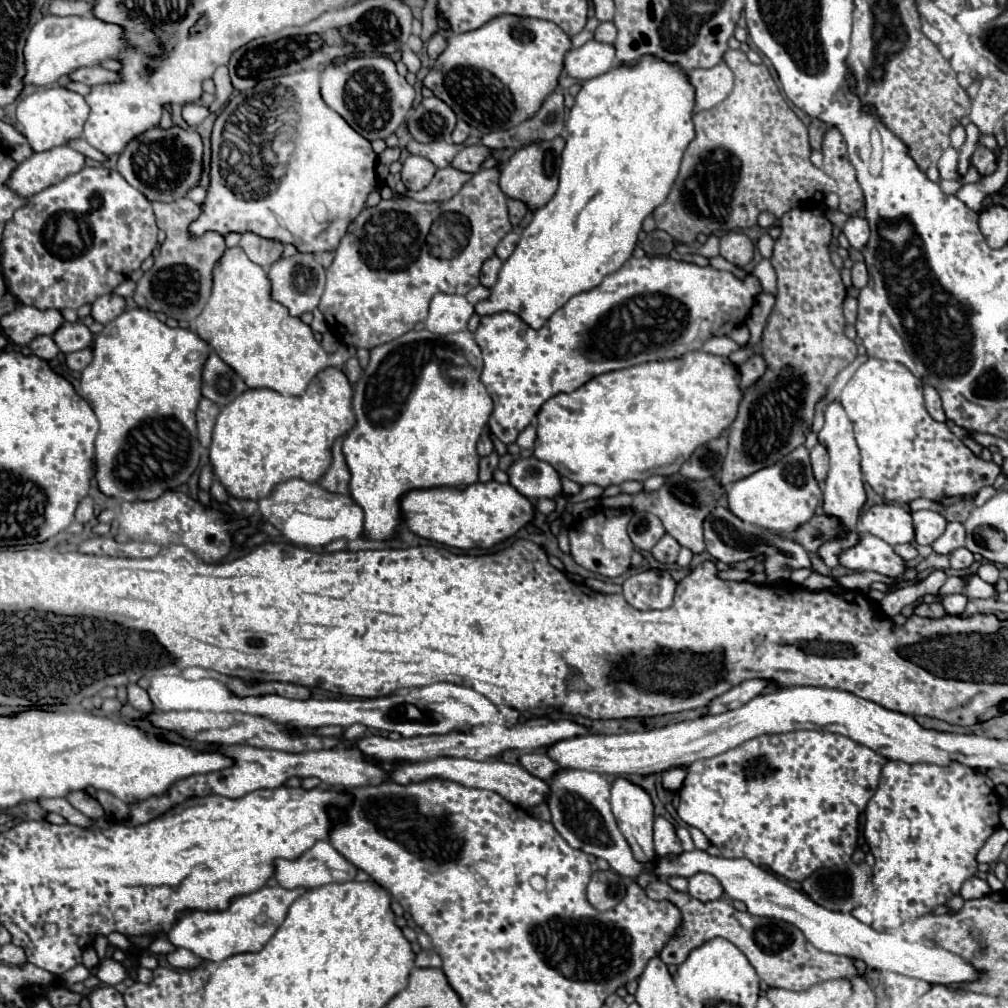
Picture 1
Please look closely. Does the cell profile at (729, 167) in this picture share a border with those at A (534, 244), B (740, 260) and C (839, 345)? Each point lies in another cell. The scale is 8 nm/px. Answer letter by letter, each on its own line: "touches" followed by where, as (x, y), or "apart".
A: touches (680, 163)
B: touches (732, 230)
C: touches (794, 208)

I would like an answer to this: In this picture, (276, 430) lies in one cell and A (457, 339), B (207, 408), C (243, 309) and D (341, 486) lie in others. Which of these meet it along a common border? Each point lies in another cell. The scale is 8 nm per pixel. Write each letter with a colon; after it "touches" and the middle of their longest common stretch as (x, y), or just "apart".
A: touches (352, 411)
B: touches (213, 429)
C: touches (288, 394)
D: touches (332, 457)

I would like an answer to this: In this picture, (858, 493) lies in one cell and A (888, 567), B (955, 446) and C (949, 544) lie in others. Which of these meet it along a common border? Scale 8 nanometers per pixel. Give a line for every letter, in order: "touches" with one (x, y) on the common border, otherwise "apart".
A: touches (847, 545)
B: touches (849, 420)
C: apart

